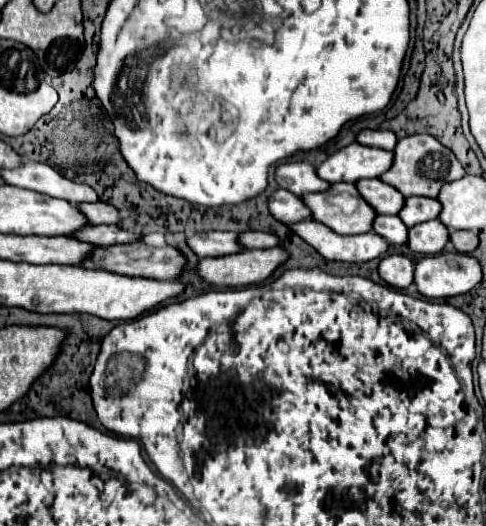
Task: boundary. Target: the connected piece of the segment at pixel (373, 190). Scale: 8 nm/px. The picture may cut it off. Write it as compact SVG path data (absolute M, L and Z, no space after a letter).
M363 179L357 181L355 187L379 215L397 215L403 207L403 195L379 179Z

